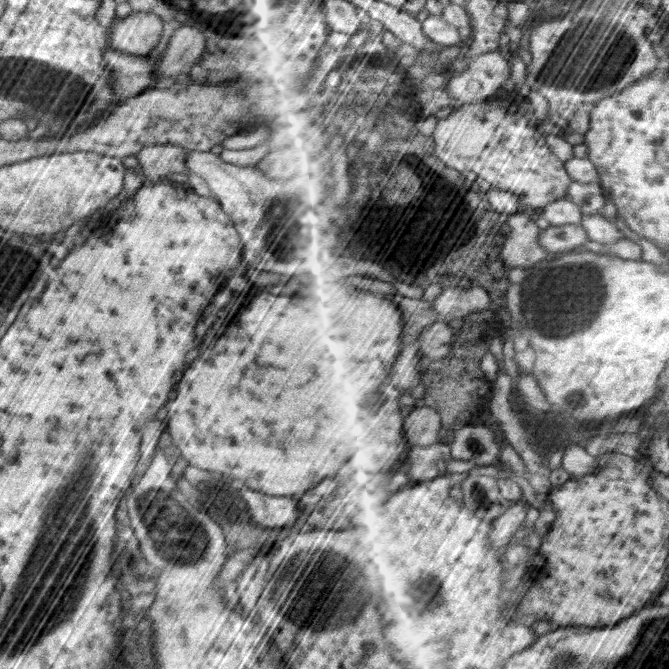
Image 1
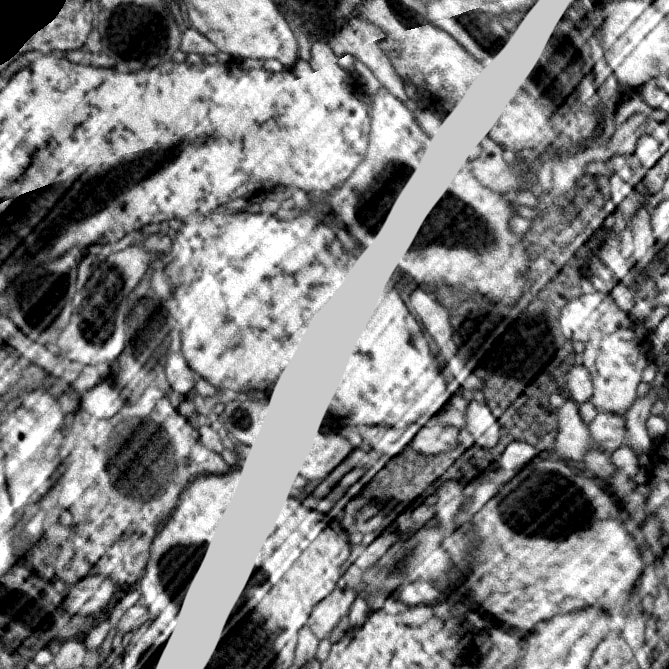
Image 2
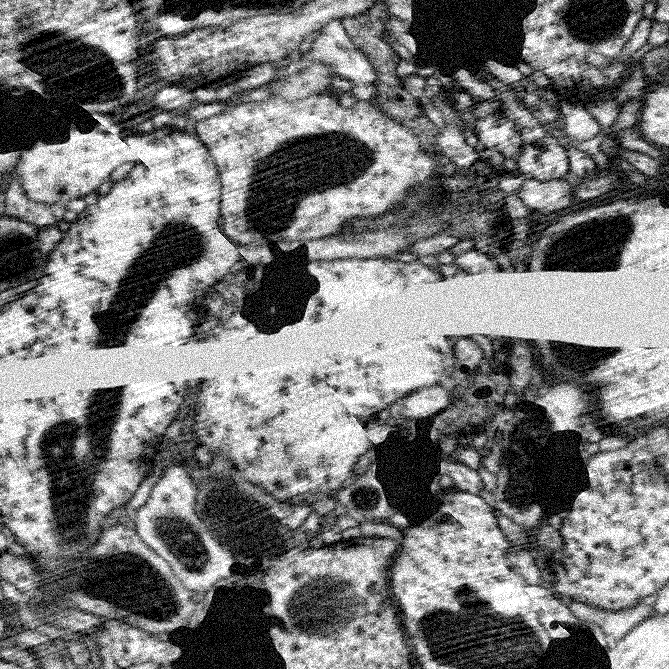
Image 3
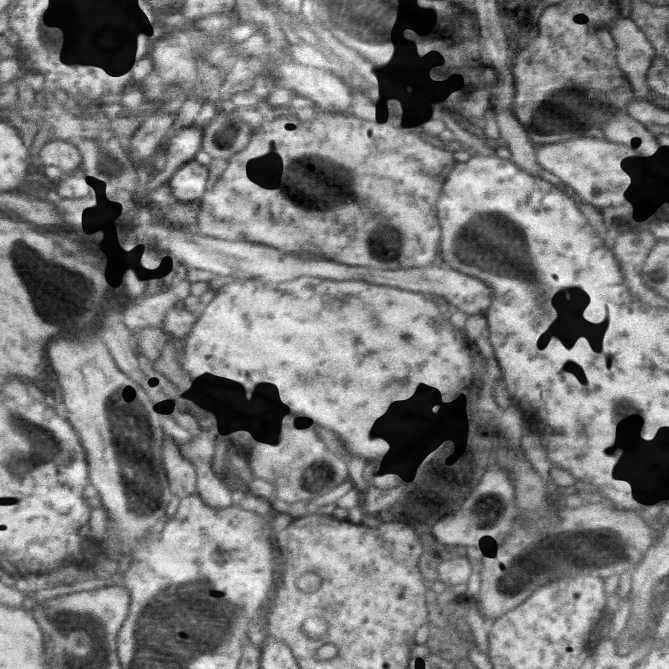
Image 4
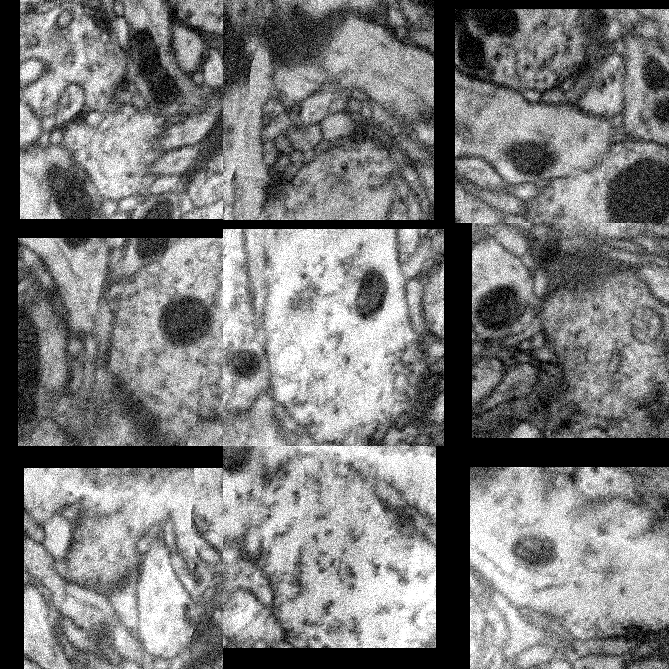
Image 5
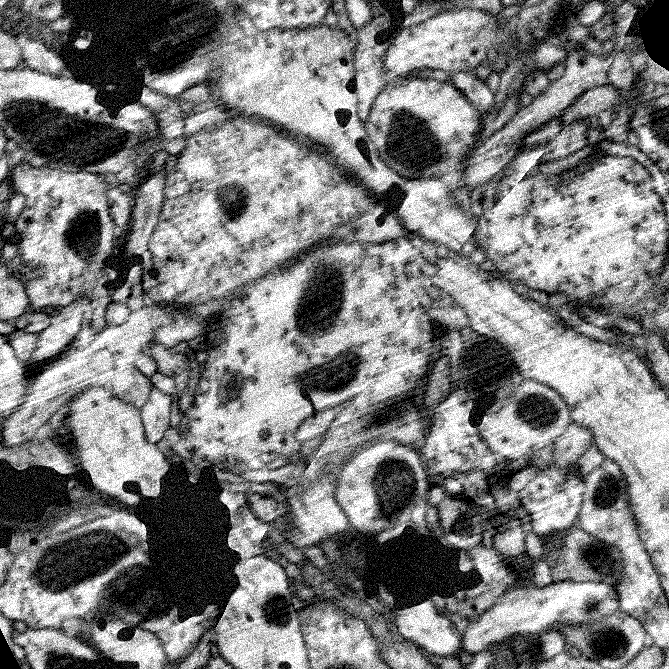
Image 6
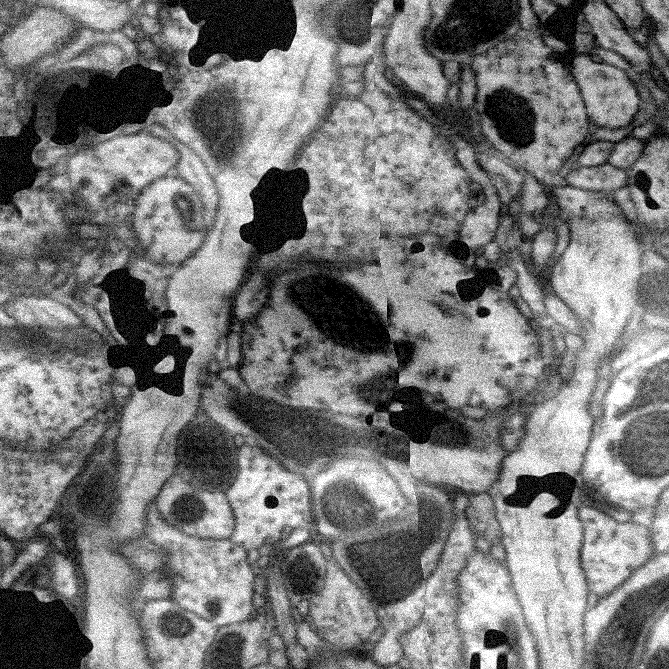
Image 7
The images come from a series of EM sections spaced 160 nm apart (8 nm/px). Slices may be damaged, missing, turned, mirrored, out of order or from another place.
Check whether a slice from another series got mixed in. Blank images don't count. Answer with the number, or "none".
none

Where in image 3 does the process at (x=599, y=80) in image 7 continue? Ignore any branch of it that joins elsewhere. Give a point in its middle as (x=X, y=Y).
(x=581, y=125)

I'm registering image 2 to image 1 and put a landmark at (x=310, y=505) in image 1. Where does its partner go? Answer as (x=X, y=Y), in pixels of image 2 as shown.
(x=195, y=396)

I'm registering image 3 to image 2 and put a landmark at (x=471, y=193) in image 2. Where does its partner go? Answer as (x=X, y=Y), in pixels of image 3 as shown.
(x=283, y=134)

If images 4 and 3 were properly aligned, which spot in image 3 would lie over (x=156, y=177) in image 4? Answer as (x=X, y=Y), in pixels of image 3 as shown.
(x=500, y=148)

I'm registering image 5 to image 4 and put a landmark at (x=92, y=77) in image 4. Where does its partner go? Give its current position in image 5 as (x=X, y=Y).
(x=111, y=80)

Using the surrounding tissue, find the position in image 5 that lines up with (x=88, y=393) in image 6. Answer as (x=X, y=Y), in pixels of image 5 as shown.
(x=271, y=45)

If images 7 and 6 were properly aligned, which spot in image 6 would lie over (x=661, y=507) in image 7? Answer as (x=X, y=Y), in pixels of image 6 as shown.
(x=170, y=651)

